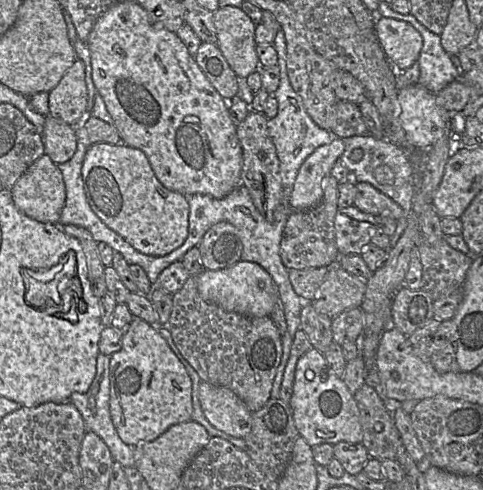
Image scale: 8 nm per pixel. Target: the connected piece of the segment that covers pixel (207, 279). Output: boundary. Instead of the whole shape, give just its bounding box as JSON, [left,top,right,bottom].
[197,260,280,317]

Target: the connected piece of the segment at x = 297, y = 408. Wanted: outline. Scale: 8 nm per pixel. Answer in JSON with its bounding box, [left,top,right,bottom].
[289,348,363,447]

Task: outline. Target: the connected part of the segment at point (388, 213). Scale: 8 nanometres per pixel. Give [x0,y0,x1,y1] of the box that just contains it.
[353,182,404,220]

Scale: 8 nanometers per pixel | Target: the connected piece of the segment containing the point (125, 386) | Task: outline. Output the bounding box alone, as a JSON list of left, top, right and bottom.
[110,317,193,447]

